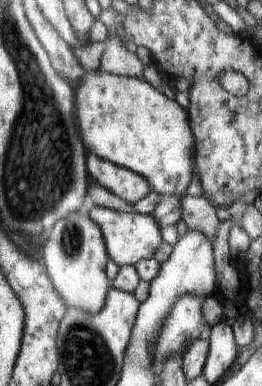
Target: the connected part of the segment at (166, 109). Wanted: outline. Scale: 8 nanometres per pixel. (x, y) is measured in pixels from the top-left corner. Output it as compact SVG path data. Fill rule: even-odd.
M102 70L85 72L79 81L78 101L81 136L87 147L104 160L138 172L160 194L185 196L193 179L196 137L188 111L167 99L147 81Z

